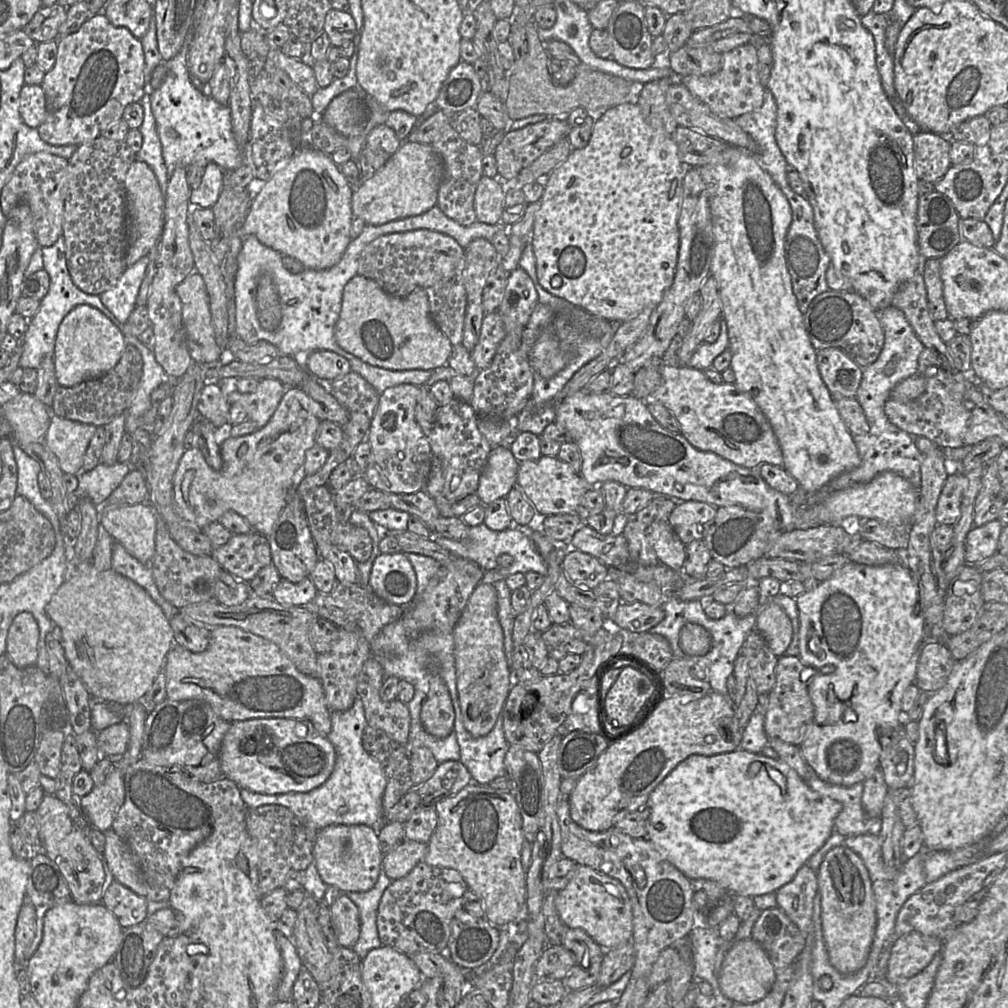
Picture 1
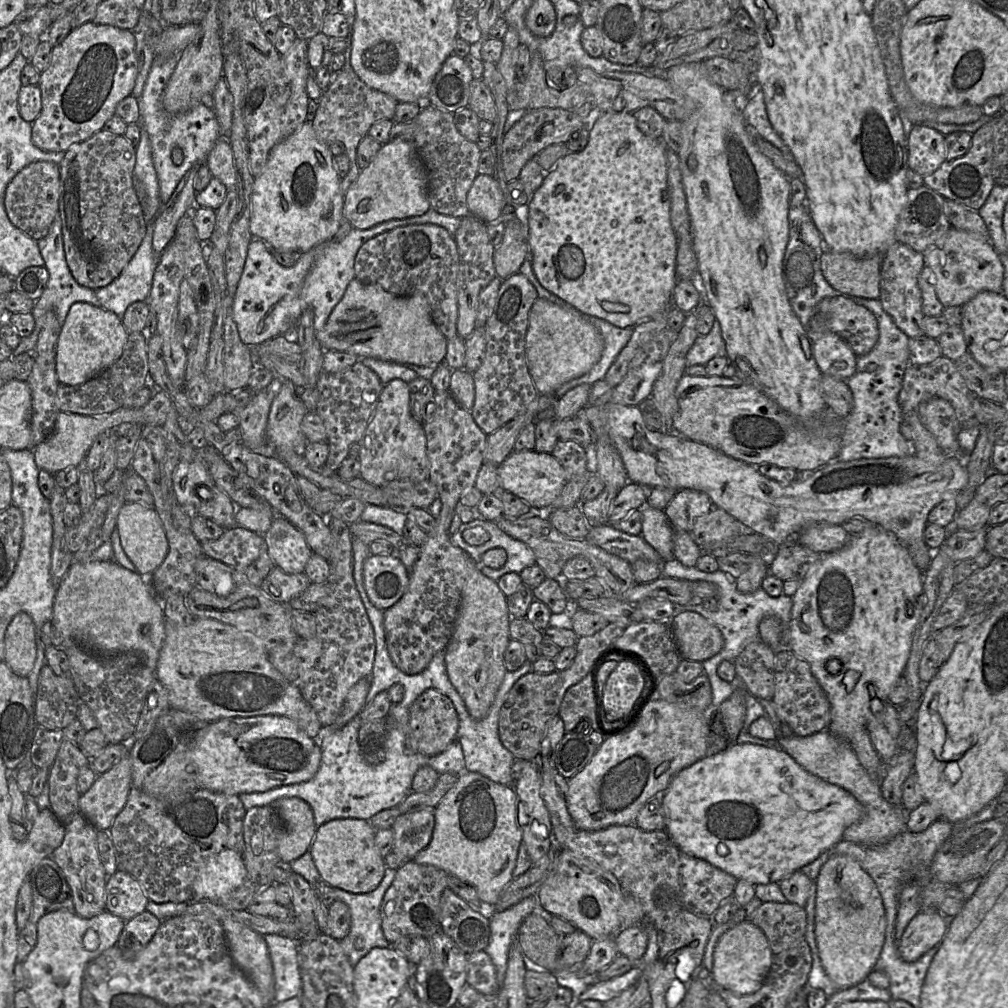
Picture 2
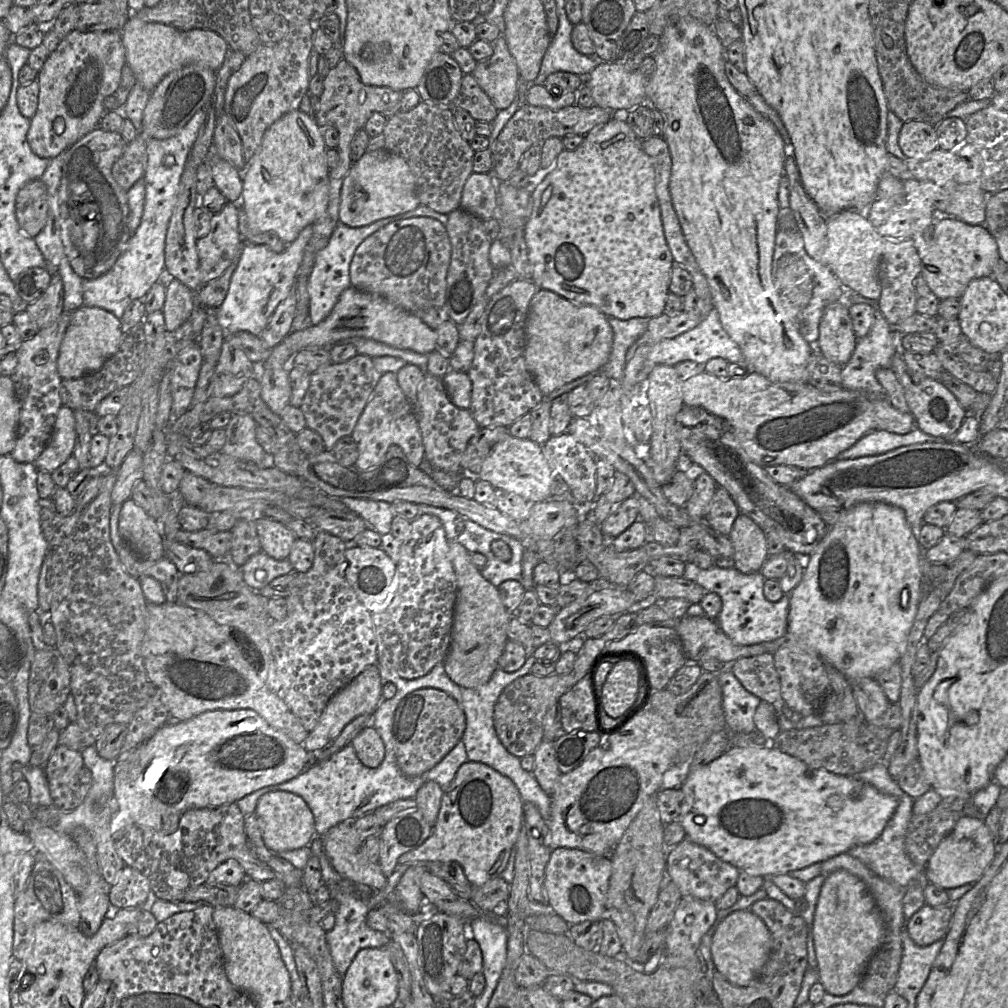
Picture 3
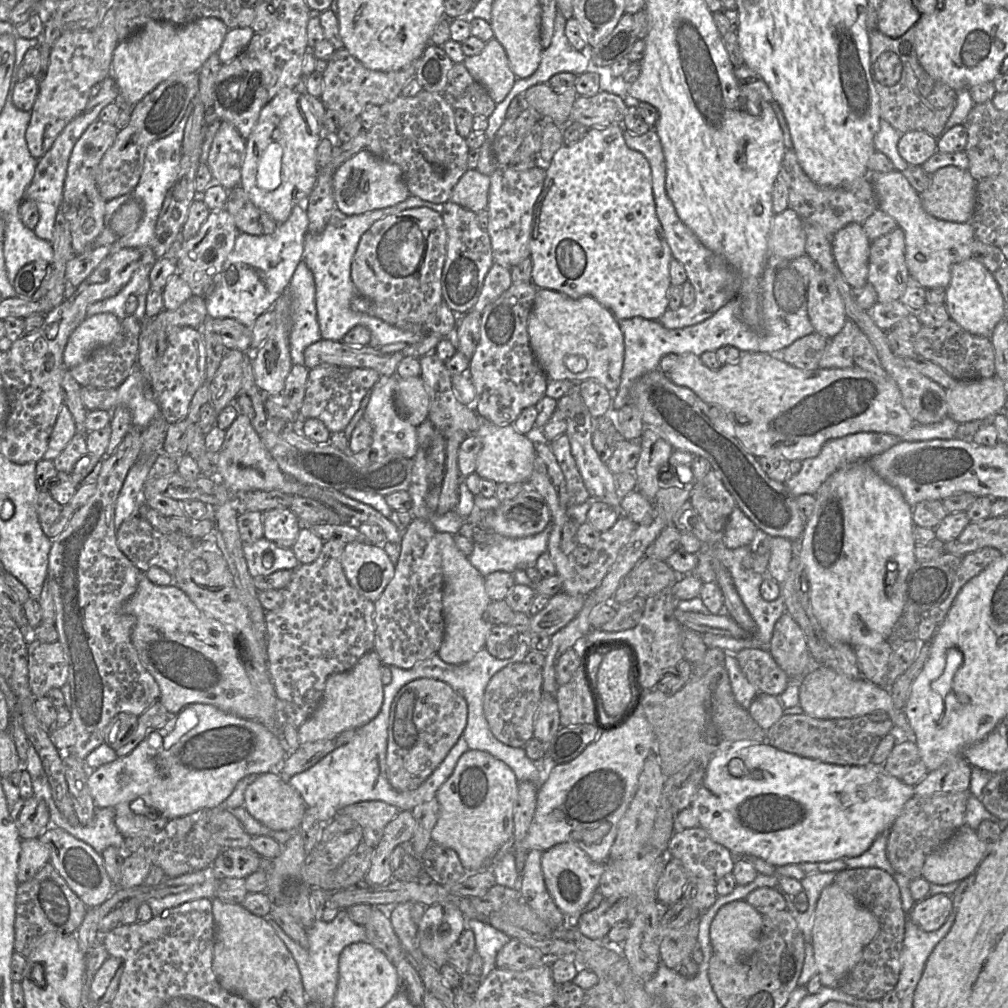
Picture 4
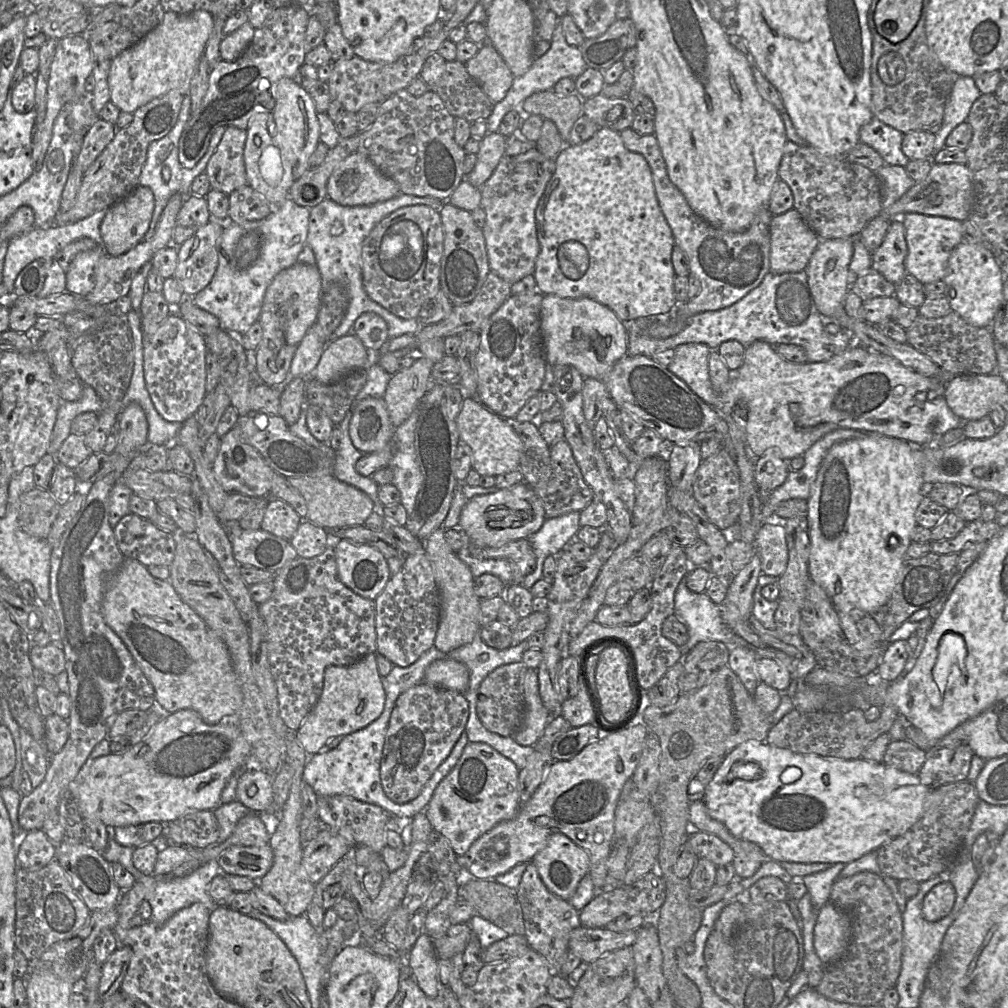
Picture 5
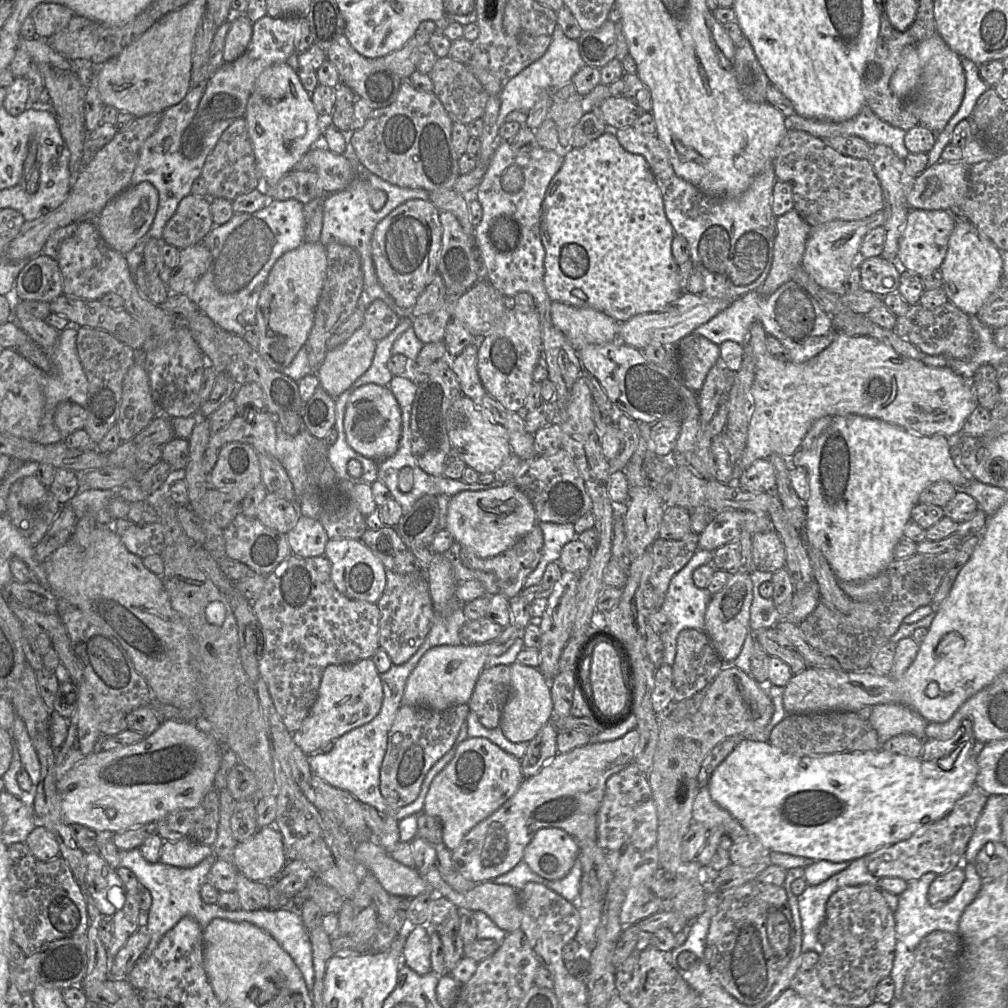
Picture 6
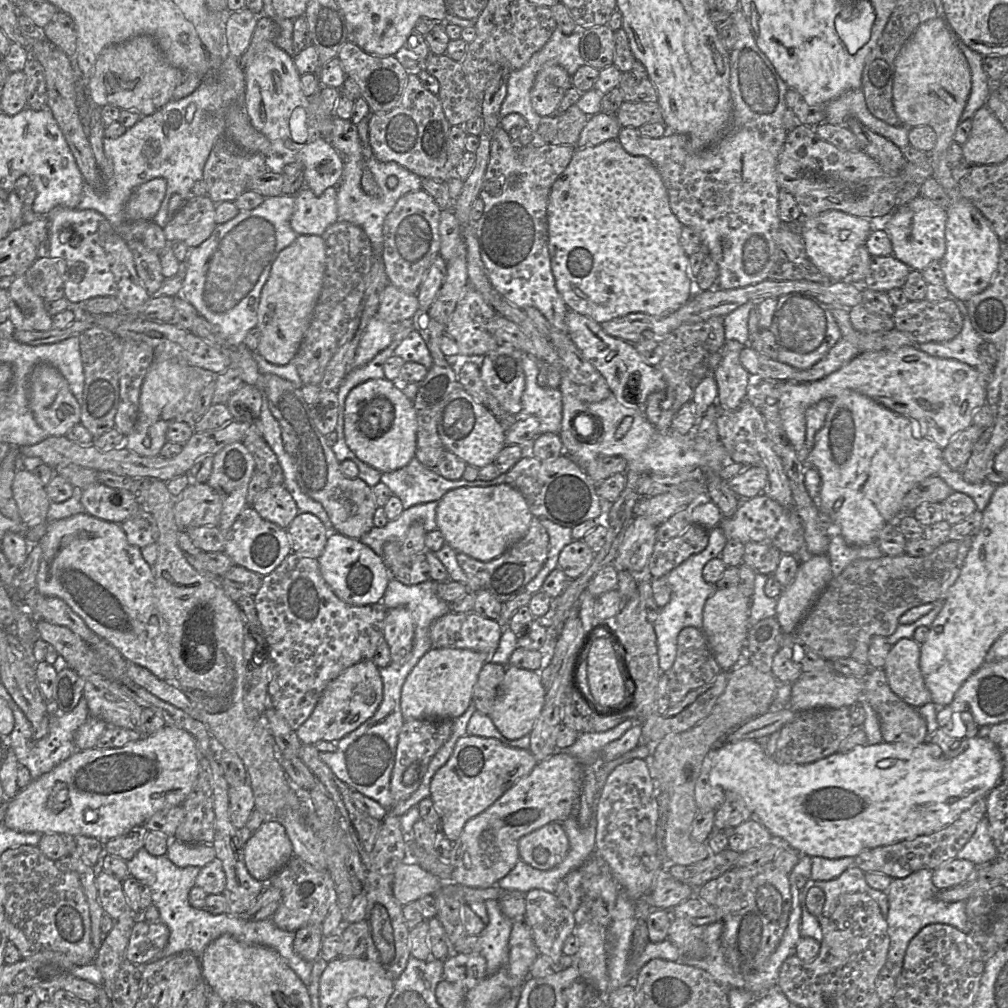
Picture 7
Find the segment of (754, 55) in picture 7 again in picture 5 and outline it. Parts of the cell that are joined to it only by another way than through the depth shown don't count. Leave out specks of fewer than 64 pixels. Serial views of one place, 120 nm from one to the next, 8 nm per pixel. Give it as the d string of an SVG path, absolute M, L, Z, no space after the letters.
M630 127L621 131L620 135L628 150L642 154L648 162L652 172L654 189L659 207L671 228L675 245L679 246L688 258L689 275L695 276L701 284L698 295L695 298L678 305L673 313L681 317L692 317L704 311L720 310L736 303L751 290L756 288L762 282L766 274L770 272L769 226L773 215L768 207L762 208L756 214L748 229L743 232L727 232L714 227L691 209L681 191L669 179L667 167L654 134L641 135Z

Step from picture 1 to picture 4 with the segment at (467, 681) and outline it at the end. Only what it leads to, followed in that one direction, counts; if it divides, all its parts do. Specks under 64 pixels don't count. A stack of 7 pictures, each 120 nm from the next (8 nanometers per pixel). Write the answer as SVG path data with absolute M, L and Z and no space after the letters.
M436 532L443 568L444 637L438 650L439 657L448 664L469 662L486 646L492 624L488 620L491 599L485 591L484 576L471 564L468 556L456 546L454 535Z

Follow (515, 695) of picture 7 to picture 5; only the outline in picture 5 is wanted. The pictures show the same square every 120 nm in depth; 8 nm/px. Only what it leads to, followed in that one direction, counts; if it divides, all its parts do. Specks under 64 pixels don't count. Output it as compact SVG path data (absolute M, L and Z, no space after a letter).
M528 669L524 677L526 710L521 727L513 735L522 746L535 746L542 737L551 719L539 693L539 679L536 669Z

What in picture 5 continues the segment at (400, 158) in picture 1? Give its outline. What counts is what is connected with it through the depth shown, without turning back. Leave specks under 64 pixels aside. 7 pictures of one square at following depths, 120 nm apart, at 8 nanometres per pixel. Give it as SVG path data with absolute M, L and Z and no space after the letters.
M359 152L352 153L341 161L327 182L327 197L342 206L371 205L389 200L399 193L398 185Z

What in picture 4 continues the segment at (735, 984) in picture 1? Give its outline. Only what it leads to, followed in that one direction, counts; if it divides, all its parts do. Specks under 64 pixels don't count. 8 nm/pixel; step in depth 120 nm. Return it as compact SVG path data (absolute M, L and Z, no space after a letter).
M746 899L727 903L710 926L713 954L728 965L747 959L758 945L762 924L762 915Z

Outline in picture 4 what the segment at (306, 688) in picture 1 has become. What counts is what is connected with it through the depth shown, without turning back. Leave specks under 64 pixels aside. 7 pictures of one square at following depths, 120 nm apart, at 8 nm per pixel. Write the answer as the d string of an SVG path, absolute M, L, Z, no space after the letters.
M143 573L136 592L126 603L126 612L136 617L132 643L142 665L158 684L159 701L170 715L179 714L192 704L208 704L239 718L258 721L261 699L246 672L238 642L222 623L199 610L176 585L158 586Z

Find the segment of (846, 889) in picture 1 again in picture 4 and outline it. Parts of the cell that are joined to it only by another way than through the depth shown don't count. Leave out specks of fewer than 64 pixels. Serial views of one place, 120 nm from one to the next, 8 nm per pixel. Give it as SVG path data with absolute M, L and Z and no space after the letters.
M835 882L826 886L816 905L812 929L814 959L822 985L837 988L858 963L864 948L877 935L879 929L877 917L850 893Z

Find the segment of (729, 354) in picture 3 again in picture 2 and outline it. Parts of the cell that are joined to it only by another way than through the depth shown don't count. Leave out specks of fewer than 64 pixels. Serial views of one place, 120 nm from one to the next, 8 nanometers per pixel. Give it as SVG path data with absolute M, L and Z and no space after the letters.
M714 320L707 335L699 335L686 355L686 367L706 365L712 358L727 356L726 344L722 337L720 323Z

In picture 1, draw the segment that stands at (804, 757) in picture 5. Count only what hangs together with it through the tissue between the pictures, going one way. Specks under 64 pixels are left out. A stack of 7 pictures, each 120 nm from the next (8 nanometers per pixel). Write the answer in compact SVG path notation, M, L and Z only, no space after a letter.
M743 749L711 756L694 754L679 763L651 792L646 803L650 811L646 839L651 841L661 855L679 869L688 879L705 878L720 883L729 894L754 897L776 892L790 882L797 871L820 849L835 831L834 822L842 810L836 800L812 790L798 773L780 759L766 757Z

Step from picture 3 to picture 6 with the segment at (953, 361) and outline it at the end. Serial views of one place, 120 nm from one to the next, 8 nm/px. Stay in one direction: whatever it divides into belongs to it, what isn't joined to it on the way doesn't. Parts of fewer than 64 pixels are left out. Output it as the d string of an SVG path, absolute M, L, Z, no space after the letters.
M949 301L932 310L924 308L920 303L910 306L904 316L897 317L895 332L926 355L969 361L977 353L979 347L979 341L971 327L969 315Z

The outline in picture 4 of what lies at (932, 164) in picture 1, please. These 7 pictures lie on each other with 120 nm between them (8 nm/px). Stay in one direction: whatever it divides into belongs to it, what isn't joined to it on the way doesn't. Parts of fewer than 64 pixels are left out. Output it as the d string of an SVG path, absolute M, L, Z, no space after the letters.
M911 130L903 133L898 142L900 156L910 166L921 166L937 150L937 138L923 130Z

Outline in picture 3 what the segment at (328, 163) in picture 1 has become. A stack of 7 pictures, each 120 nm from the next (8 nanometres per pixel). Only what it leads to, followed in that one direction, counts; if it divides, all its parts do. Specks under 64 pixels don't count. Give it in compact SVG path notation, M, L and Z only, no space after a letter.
M300 109L286 113L267 128L261 145L242 175L240 206L250 229L275 232L285 244L289 244L298 237L303 228L312 225L325 213L329 200L329 169L325 152L323 130L319 128L313 115Z

